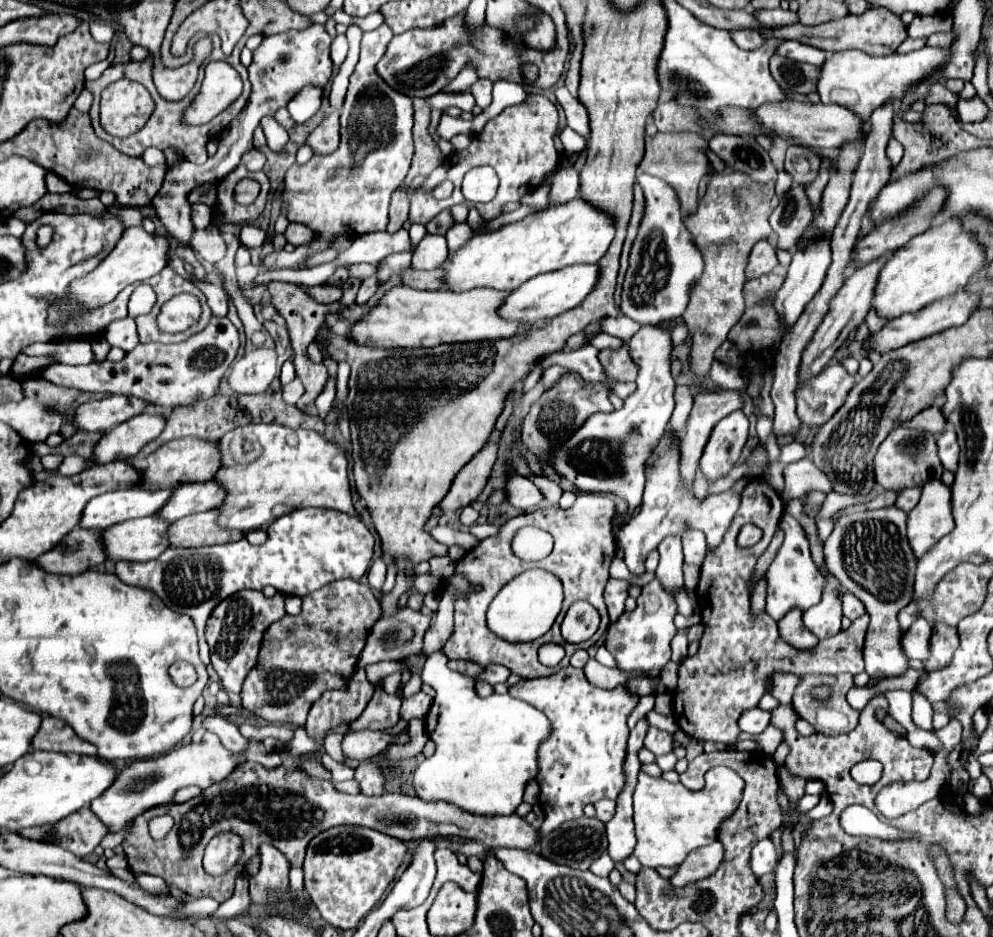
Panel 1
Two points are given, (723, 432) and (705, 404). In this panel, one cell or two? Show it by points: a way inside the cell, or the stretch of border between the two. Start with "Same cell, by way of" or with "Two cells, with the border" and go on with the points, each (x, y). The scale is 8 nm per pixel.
Two cells, with the border (698, 471), (699, 462), (704, 447), (710, 438), (711, 430), (720, 419), (723, 419), (725, 414)

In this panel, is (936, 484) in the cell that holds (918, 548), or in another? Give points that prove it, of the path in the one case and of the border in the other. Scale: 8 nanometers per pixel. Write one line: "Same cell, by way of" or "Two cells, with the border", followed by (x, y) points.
Same cell, by way of (933, 511)

